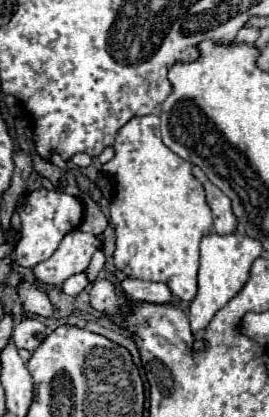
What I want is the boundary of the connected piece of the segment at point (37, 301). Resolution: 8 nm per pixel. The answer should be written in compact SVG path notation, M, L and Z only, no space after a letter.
M21 281L19 287L17 287L17 293L19 293L19 301L21 301L21 305L23 305L23 309L26 312L43 317L51 317L53 306L47 295L37 289L35 283Z

